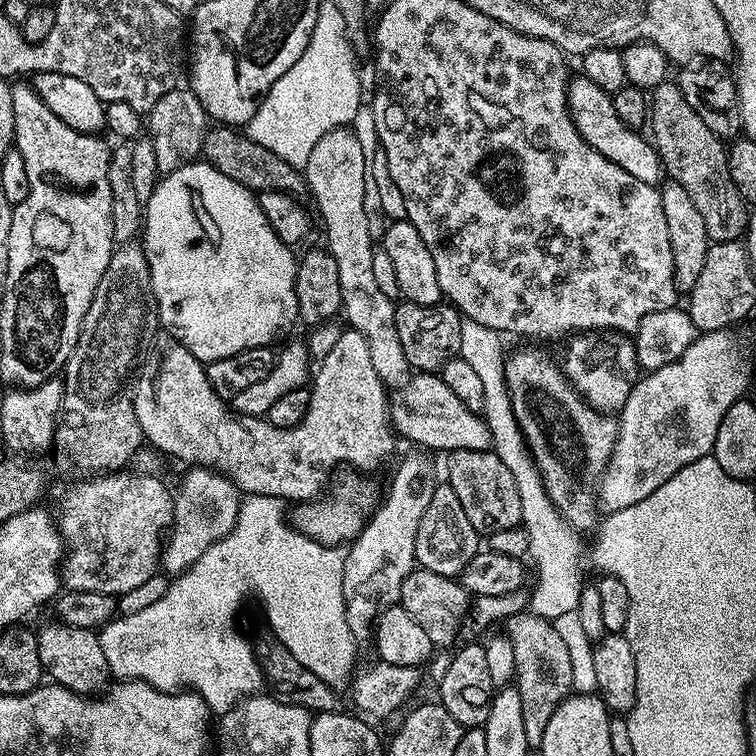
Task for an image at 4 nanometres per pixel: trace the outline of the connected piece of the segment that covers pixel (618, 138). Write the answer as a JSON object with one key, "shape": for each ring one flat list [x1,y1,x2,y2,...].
{"shape":[[582,74,573,75,568,82,568,109,580,137,590,146,594,146,594,150,610,158,610,162,629,170,661,167,660,156,656,153,651,139,637,129,626,126,622,118,618,118,618,110,614,110,612,93,602,90,598,82,590,82,590,78]]}

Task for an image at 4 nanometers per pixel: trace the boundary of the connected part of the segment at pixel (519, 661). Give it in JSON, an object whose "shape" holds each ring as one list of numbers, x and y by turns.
{"shape":[[525,610,508,617,506,627,508,641,514,646,514,687,518,694,522,694,522,723,526,729,526,742,529,749,536,750,542,742,542,734,546,734,546,725,554,710,558,710,561,702,573,691,570,655,554,624,532,611]]}

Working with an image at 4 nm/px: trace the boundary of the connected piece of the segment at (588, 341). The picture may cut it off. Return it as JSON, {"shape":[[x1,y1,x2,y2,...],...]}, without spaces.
{"shape":[[612,330,603,334,576,334,568,342,562,367,569,382,591,408,609,414,619,413,626,398,630,398,630,390,638,379,635,343]]}

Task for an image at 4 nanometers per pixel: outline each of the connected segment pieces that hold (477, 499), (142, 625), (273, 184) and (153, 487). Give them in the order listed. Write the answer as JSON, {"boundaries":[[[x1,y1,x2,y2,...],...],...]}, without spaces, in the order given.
{"boundaries":[[[458,450,447,453,448,476,446,482,458,494,458,502,462,502,462,510,466,510,466,518,470,518,470,526,481,534,510,530,521,527,522,498,518,498,518,486,514,483,514,474,510,474,502,458,494,451]],[[248,496,240,505,232,532,210,546,210,550,206,550,192,568,175,577,169,583,166,594,162,594,154,606,130,616,121,615,118,627,106,638,106,648,114,653,113,677,121,681,145,680,163,692,191,690,206,701,213,713,231,712,232,707,245,696,261,691,262,673,253,641,248,641,236,629,236,611,253,588,257,598,264,603,264,612,272,627,271,635,281,640,286,650,290,650,290,654,294,654,306,670,314,670,322,682,337,690,347,689,357,667,358,641,350,630,350,622,346,622,343,590,345,553,339,547,319,544,302,534,290,523,286,512,284,516,284,508,285,501,277,496]],[[221,124,214,127,207,131,201,153,203,159,214,165,220,173,234,178,235,181,246,185,250,191,257,194,262,192,287,192,288,195,297,198,305,195,306,185,299,169,233,127]],[[112,470,84,478,60,500,58,527,64,537,66,555,62,561,62,584,73,592,98,591,119,598,157,575,162,545,172,522,173,493,156,476,135,476,129,470]]]}

